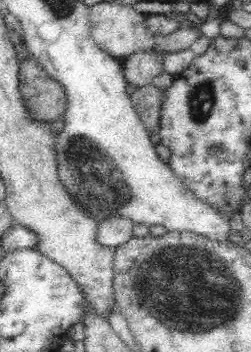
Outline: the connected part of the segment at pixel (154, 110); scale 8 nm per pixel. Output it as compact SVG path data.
M152 83L131 91L130 99L149 133L158 133L161 127L162 91Z

